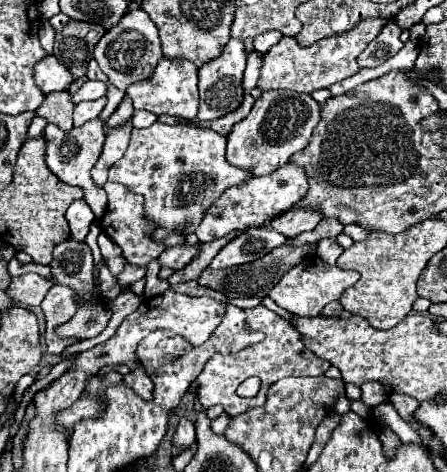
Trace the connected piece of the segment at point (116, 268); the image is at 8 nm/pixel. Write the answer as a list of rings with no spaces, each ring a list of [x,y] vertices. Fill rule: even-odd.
[[[106,233],[98,235],[98,247],[100,247],[102,259],[106,261],[106,267],[110,269],[110,273],[114,277],[118,277],[126,267],[126,259],[122,255],[122,249],[118,245],[114,245],[114,241],[110,241],[110,237],[106,237]]]

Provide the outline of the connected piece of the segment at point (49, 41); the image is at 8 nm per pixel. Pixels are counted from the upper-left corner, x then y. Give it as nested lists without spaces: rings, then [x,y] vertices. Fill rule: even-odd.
[[[42,24],[40,30],[38,32],[38,37],[40,37],[40,45],[42,45],[42,49],[50,55],[54,50],[54,41],[56,32],[53,30],[53,27],[50,24]]]

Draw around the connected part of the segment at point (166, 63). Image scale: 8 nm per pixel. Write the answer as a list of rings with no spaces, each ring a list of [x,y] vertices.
[[[166,59],[158,63],[154,77],[132,83],[126,95],[132,99],[134,109],[146,109],[154,115],[174,115],[186,121],[194,121],[198,113],[198,67],[186,59]]]

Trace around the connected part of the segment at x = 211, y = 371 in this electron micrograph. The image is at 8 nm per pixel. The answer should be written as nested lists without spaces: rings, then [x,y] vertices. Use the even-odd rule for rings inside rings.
[[[256,307],[256,309],[248,309],[246,311],[246,327],[254,329],[254,331],[262,331],[266,337],[260,343],[254,343],[242,351],[236,353],[214,353],[202,373],[196,377],[198,383],[198,401],[202,403],[204,409],[212,407],[212,405],[222,405],[224,411],[230,417],[236,417],[252,407],[264,405],[264,397],[270,389],[270,385],[274,385],[276,381],[284,379],[284,377],[306,377],[306,375],[324,375],[324,371],[330,367],[330,361],[316,357],[310,349],[306,349],[306,345],[302,343],[302,335],[282,317],[278,317],[274,311],[266,309],[266,307]],[[248,377],[260,377],[262,387],[258,391],[256,397],[252,399],[242,399],[236,395],[238,385],[248,379]]]

